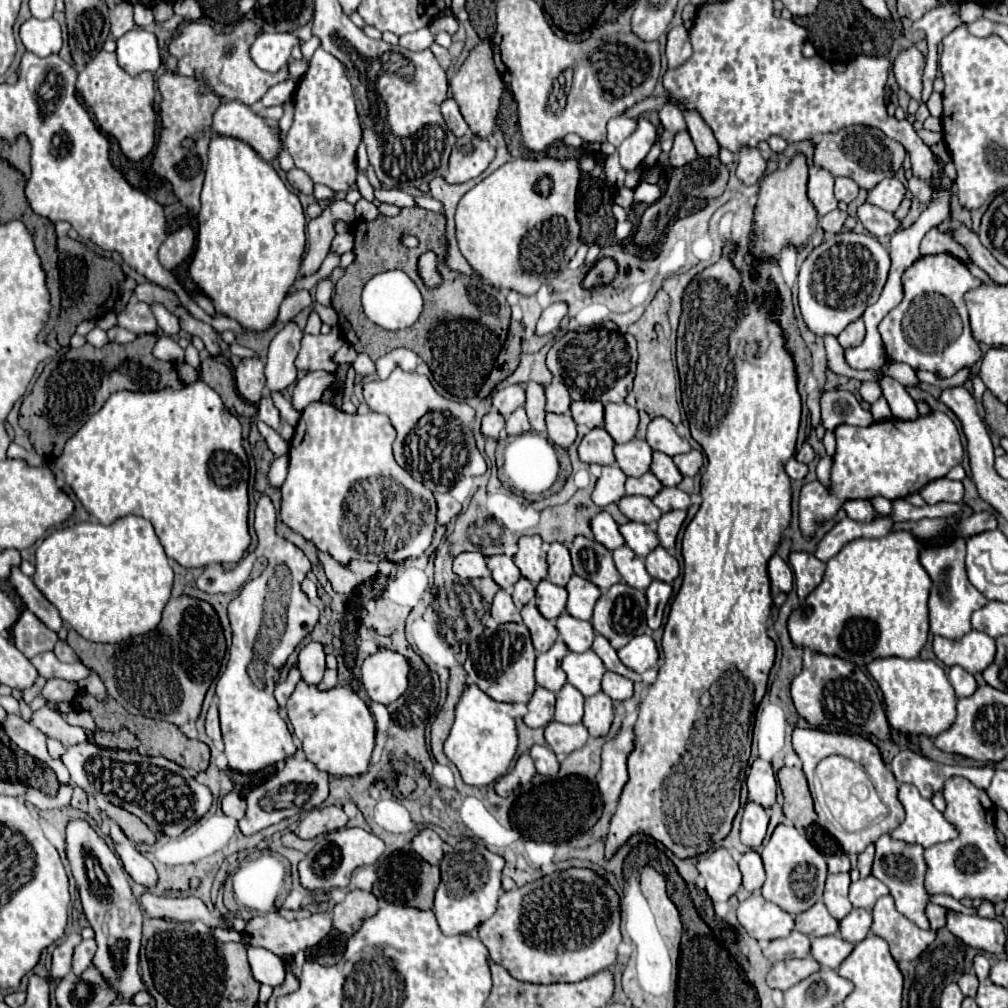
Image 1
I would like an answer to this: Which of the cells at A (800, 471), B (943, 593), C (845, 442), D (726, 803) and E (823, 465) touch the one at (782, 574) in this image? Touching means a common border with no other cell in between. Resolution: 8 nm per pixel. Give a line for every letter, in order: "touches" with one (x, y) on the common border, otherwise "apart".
A: apart
B: apart
C: apart
D: touches (767, 575)
E: apart

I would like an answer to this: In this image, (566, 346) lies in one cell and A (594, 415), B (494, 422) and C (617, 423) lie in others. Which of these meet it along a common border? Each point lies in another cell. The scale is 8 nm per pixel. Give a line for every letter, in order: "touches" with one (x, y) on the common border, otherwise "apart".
A: touches (588, 399)
B: apart
C: touches (614, 401)

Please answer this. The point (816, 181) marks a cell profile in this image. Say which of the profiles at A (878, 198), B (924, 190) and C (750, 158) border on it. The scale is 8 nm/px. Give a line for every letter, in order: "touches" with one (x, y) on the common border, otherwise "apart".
A: apart
B: apart
C: apart

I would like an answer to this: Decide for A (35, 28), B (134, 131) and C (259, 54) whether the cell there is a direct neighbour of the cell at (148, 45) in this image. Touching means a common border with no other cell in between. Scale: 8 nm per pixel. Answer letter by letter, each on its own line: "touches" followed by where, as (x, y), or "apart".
A: apart
B: touches (127, 71)
C: apart

